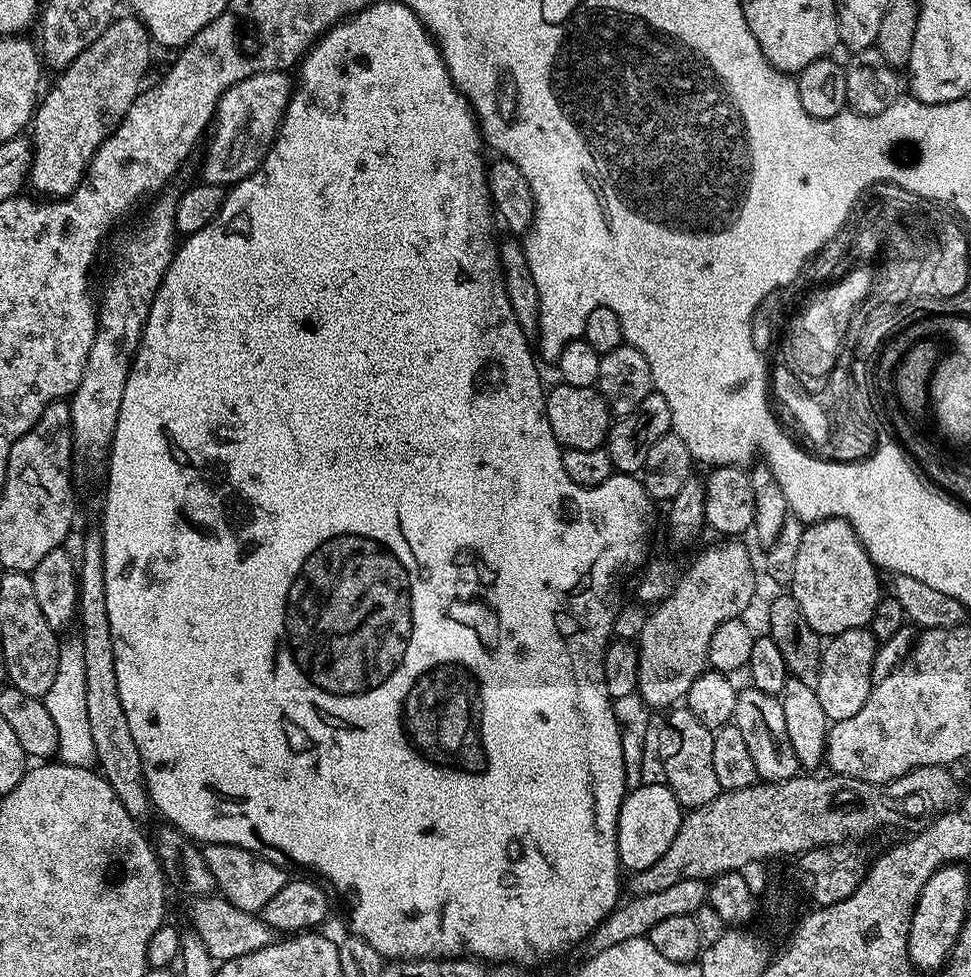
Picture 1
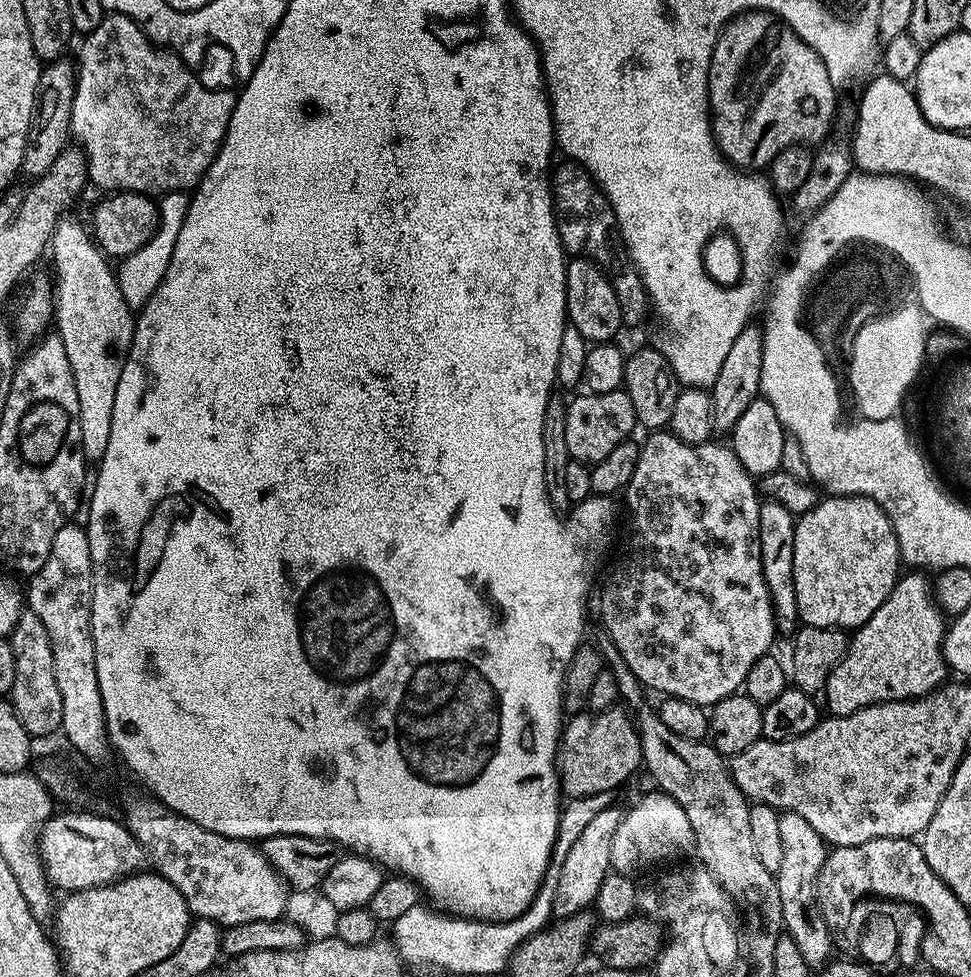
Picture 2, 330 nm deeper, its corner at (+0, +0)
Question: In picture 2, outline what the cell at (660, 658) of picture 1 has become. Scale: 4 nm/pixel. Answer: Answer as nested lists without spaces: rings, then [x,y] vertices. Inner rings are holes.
[[[613,706],[606,712],[597,712],[593,714],[591,711],[585,710],[579,714],[573,715],[572,720],[563,725],[562,728],[562,743],[558,749],[558,779],[560,781],[560,787],[562,789],[563,795],[568,798],[575,798],[578,796],[589,796],[590,794],[602,794],[603,792],[615,793],[617,791],[616,787],[619,784],[624,784],[633,779],[637,773],[641,771],[642,768],[642,746],[640,745],[640,736],[637,732],[637,725],[634,723],[633,717],[628,717],[626,713],[619,712],[619,707]]]

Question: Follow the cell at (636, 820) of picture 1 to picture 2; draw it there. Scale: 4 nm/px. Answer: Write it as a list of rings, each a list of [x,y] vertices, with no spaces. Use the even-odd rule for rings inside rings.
[[[659,790],[648,795],[641,795],[636,805],[620,817],[620,825],[614,833],[614,842],[610,851],[611,871],[616,874],[637,874],[652,868],[655,864],[664,864],[667,860],[680,860],[683,856],[692,856],[696,851],[695,832],[682,806]]]

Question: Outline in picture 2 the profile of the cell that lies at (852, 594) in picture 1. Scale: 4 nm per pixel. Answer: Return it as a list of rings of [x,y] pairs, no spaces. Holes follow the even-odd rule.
[[[832,494],[824,499],[800,515],[794,530],[798,614],[810,626],[855,630],[886,602],[902,575],[898,538],[890,518],[870,496]]]

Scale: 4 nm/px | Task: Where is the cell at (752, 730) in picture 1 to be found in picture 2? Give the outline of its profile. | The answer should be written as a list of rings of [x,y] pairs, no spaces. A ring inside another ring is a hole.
[[[784,812],[778,822],[782,834],[782,866],[774,874],[781,898],[781,912],[785,929],[792,924],[821,924],[824,915],[816,901],[816,879],[824,865],[826,845],[823,838],[797,812]]]

